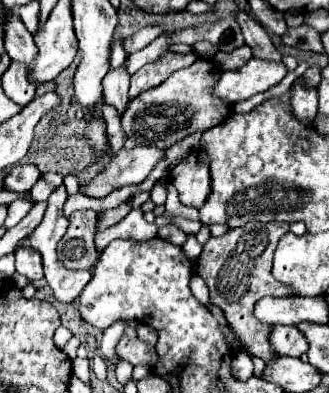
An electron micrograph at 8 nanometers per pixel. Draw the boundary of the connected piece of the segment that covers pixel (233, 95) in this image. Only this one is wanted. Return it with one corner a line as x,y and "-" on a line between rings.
251,58
241,70
231,70
221,74
215,86
215,96
235,104
251,98
253,94
273,88
283,80
285,74
287,66
283,62

